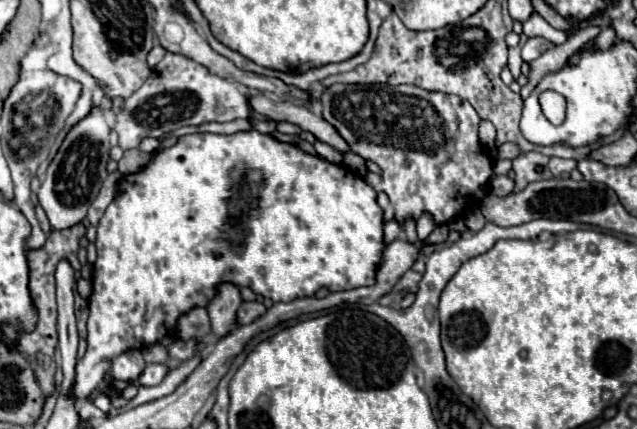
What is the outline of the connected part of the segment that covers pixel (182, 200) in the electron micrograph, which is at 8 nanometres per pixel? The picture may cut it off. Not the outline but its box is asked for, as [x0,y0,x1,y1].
[72,131,384,397]

